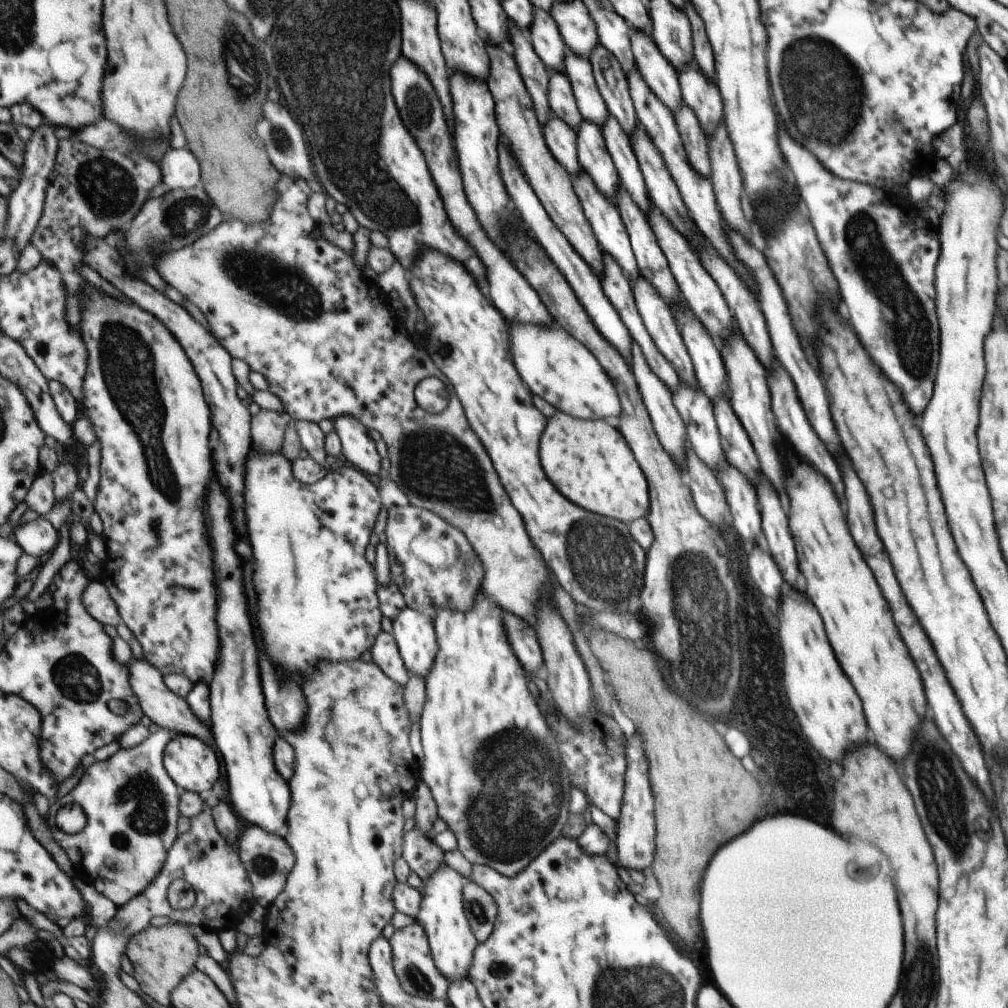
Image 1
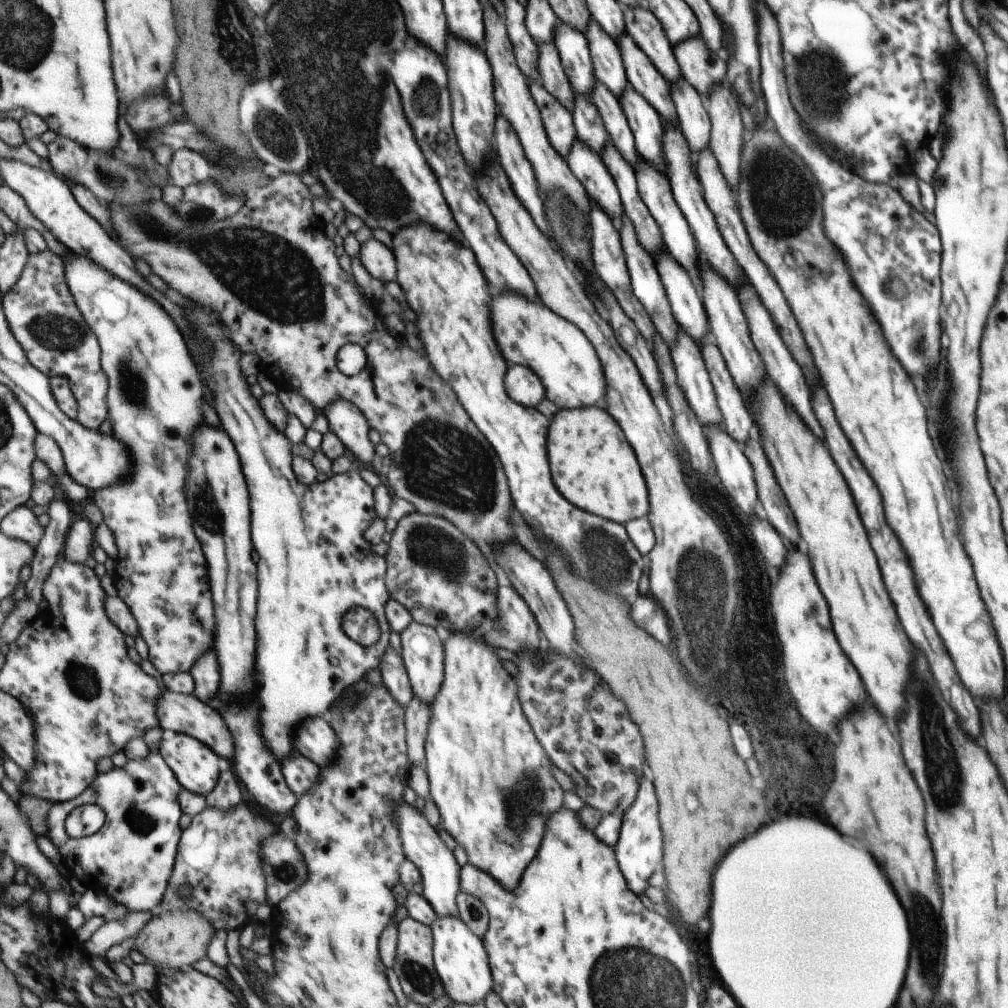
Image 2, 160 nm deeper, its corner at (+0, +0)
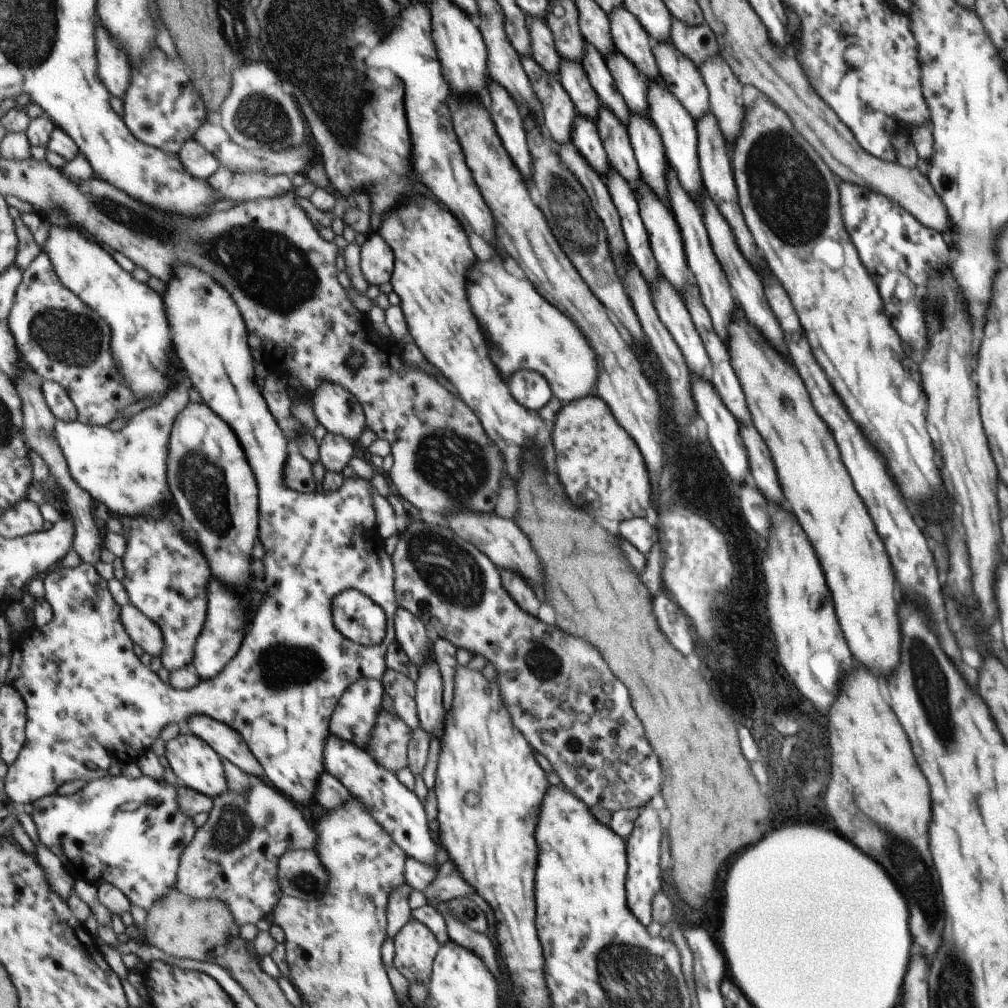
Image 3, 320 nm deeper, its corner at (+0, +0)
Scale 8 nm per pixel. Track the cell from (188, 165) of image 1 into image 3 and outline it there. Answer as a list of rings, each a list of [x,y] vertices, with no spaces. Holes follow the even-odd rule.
[[[197,139],[187,141],[178,155],[185,168],[198,179],[209,179],[222,166],[220,158]]]

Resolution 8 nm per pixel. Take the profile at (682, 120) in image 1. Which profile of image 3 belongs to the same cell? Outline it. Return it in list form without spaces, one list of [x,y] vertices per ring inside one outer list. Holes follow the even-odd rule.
[[[669,41],[652,45],[660,77],[694,122],[708,111],[708,92],[699,69]]]

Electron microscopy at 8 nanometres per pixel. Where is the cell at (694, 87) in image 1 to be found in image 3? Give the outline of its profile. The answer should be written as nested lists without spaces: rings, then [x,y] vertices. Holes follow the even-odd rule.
[[[672,18],[670,40],[681,54],[694,62],[697,68],[711,57],[717,56],[715,38],[715,32],[709,30],[707,23],[691,26]]]

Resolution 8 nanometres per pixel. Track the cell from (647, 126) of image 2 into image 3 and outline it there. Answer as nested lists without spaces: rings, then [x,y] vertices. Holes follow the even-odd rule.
[[[611,49],[604,58],[606,67],[613,77],[615,86],[621,93],[631,113],[639,113],[647,117],[648,106],[646,82],[643,75],[623,56],[621,52]]]

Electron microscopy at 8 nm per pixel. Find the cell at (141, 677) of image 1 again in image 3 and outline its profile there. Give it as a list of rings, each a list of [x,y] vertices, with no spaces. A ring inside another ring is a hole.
[[[197,715],[186,722],[189,730],[208,742],[223,760],[234,762],[253,776],[253,779],[266,779],[265,767],[261,766],[261,762],[256,754],[253,754],[240,731],[207,715]]]

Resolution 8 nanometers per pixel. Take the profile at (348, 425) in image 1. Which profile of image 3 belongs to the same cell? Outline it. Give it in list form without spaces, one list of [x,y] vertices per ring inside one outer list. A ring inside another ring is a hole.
[[[325,381],[312,394],[311,400],[318,421],[329,433],[345,435],[355,442],[368,428],[360,399],[340,384]]]

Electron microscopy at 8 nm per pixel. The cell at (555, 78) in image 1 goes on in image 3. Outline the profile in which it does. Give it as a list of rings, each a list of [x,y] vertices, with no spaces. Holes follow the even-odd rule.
[[[527,18],[527,30],[530,36],[530,57],[548,73],[557,73],[560,61],[552,41],[552,34],[543,18]]]

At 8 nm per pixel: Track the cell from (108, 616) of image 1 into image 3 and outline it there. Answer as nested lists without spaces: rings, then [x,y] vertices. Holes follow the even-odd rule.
[[[133,604],[122,607],[121,618],[131,638],[151,657],[161,658],[165,637],[161,627]]]

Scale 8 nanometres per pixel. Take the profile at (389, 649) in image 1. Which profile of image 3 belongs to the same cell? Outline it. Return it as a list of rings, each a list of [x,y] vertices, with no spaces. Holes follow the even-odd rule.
[[[388,669],[382,678],[385,690],[392,699],[396,713],[412,728],[420,728],[416,682],[406,674]]]

